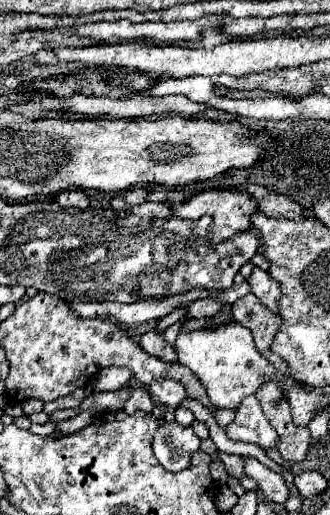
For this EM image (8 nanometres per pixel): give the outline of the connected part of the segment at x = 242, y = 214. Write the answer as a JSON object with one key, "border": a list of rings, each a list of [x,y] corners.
{"border":[[[205,190],[205,192],[195,194],[187,202],[175,206],[173,212],[179,218],[191,218],[191,220],[199,220],[201,216],[213,216],[211,242],[217,244],[221,240],[231,238],[233,234],[241,230],[251,228],[251,216],[257,212],[257,200],[249,192],[239,192],[239,190]]]}

